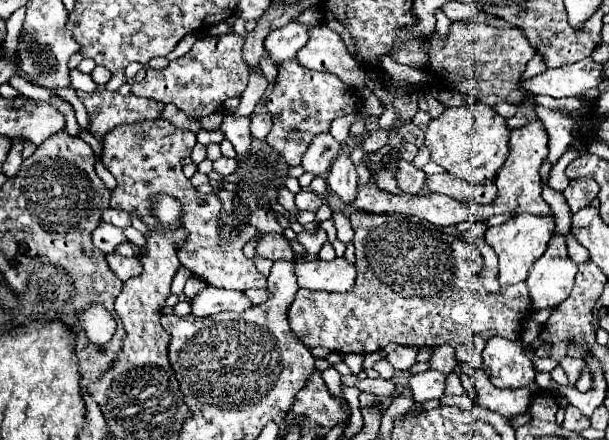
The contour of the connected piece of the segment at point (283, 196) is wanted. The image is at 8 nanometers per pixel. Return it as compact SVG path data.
M286 187L278 190L278 202L290 213L290 222L296 222L297 208L294 202L294 194L292 194Z

